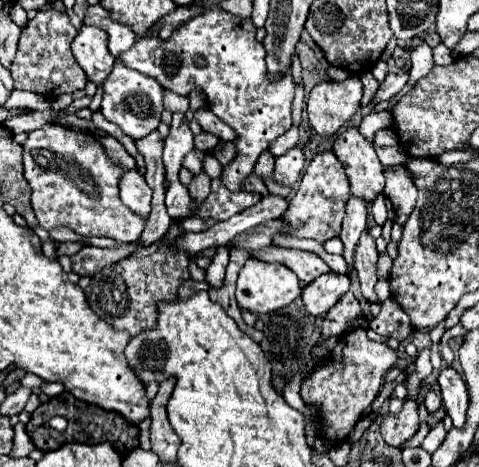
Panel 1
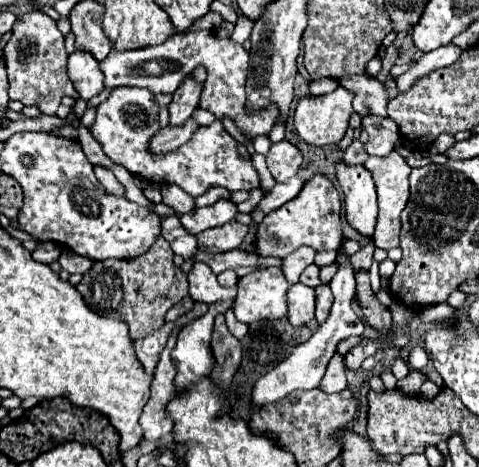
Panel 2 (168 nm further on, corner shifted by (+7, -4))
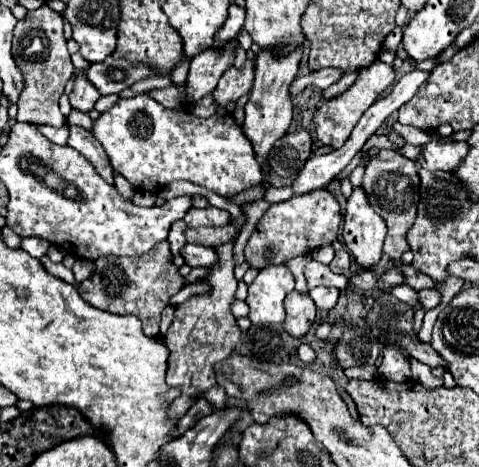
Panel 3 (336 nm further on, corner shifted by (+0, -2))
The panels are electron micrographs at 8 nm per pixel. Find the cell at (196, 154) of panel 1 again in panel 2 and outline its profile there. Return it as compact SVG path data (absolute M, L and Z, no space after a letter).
M115 88L111 96L97 106L95 122L89 126L91 136L103 146L105 156L127 168L133 176L141 176L151 184L177 184L193 198L201 196L213 186L223 186L229 192L235 190L253 190L259 186L259 174L251 164L251 158L243 158L237 152L237 142L223 128L221 120L215 120L209 126L199 126L199 130L176 151L166 154L153 154L149 142L159 130L159 104L155 96L145 88Z

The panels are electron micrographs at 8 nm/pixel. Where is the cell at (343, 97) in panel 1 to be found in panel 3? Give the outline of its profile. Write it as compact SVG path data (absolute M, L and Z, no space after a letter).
M376 60L376 62L370 64L368 68L360 70L356 82L354 82L344 94L328 100L328 102L314 114L312 122L314 122L316 138L318 138L322 144L328 144L328 146L332 146L332 148L340 148L340 146L348 140L348 136L350 136L352 128L356 126L356 122L360 120L360 116L378 100L378 96L380 96L392 82L394 82L394 68L388 66L388 64L384 64L384 62L380 62L380 60Z

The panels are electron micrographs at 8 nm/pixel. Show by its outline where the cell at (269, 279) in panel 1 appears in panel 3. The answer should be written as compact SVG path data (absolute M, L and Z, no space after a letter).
M284 264L260 270L256 280L248 286L246 298L246 304L250 306L248 318L252 320L252 324L280 324L286 318L284 298L292 290L294 276Z

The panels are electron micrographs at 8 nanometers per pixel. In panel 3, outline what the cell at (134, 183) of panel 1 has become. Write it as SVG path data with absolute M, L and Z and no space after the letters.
M70 126L70 138L68 144L78 150L84 158L88 158L92 162L92 166L96 168L96 172L108 182L114 184L114 172L112 172L112 164L108 162L108 156L102 148L102 144L92 136L92 132L80 128L80 126Z

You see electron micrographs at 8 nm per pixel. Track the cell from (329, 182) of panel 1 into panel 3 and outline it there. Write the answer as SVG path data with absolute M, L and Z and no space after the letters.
M318 188L304 196L294 196L286 202L272 204L262 220L256 224L254 234L246 244L246 260L252 268L266 268L272 264L284 264L286 260L312 252L320 246L332 244L340 234L340 204L328 188Z

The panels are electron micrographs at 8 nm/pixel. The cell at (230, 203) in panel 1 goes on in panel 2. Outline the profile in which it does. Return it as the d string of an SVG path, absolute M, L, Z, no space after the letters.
M219 200L213 206L195 208L193 212L179 216L179 220L181 220L181 224L187 232L199 234L207 228L215 228L215 226L223 226L223 224L231 222L235 218L235 214L237 214L237 208L235 208L233 202Z

